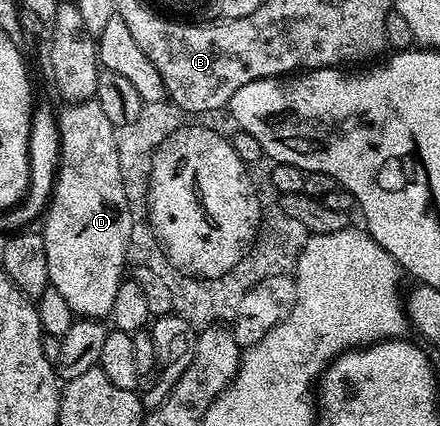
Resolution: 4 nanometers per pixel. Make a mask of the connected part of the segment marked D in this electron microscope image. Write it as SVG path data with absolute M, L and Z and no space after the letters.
M79 100L65 105L66 109L57 113L57 122L59 128L59 138L61 140L60 167L57 169L56 179L54 181L53 195L49 199L48 207L44 212L44 221L46 225L40 228L44 238L44 250L48 254L48 278L50 287L60 290L60 294L72 306L75 317L78 318L106 318L109 317L112 310L112 302L116 298L116 290L122 285L124 273L122 267L126 264L126 251L130 248L130 235L135 235L136 229L132 226L132 214L128 214L128 202L124 194L124 182L122 181L122 171L120 170L120 158L118 157L118 147L116 138L118 133L112 122L104 115L104 110L100 110L98 101Z

